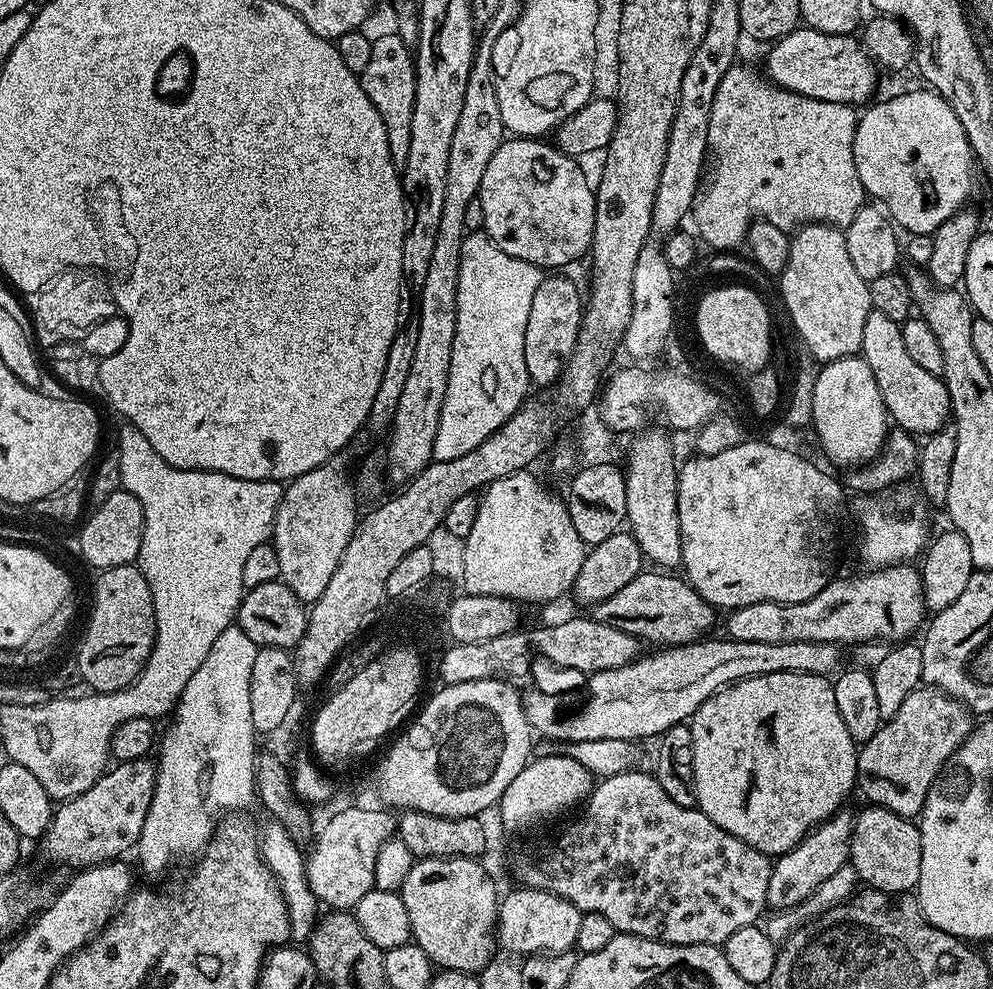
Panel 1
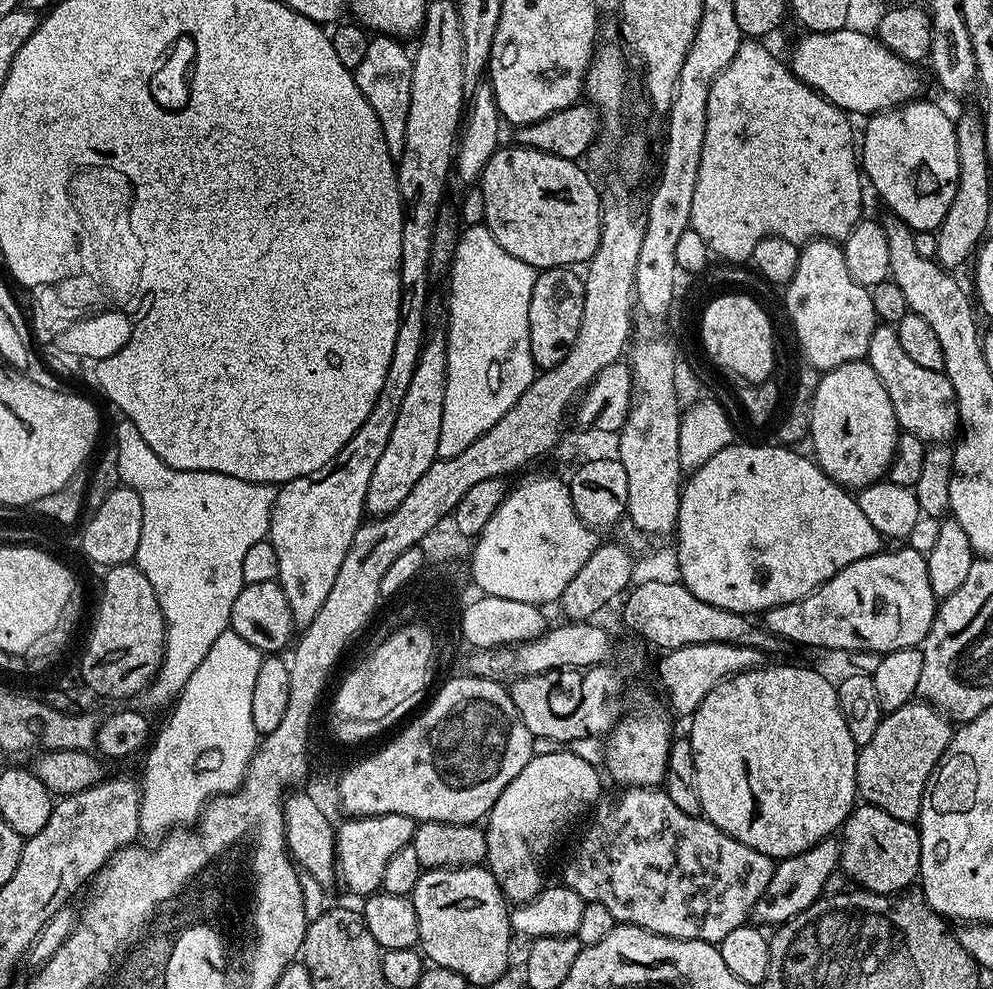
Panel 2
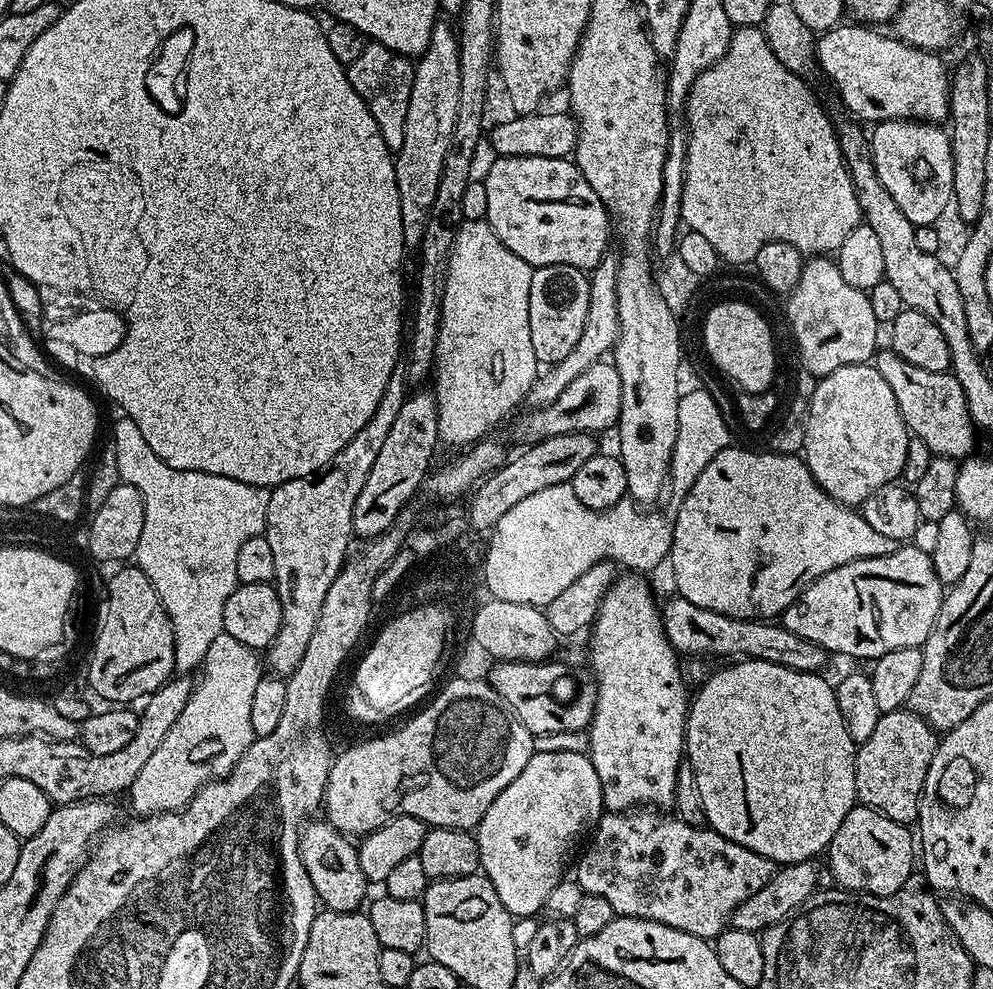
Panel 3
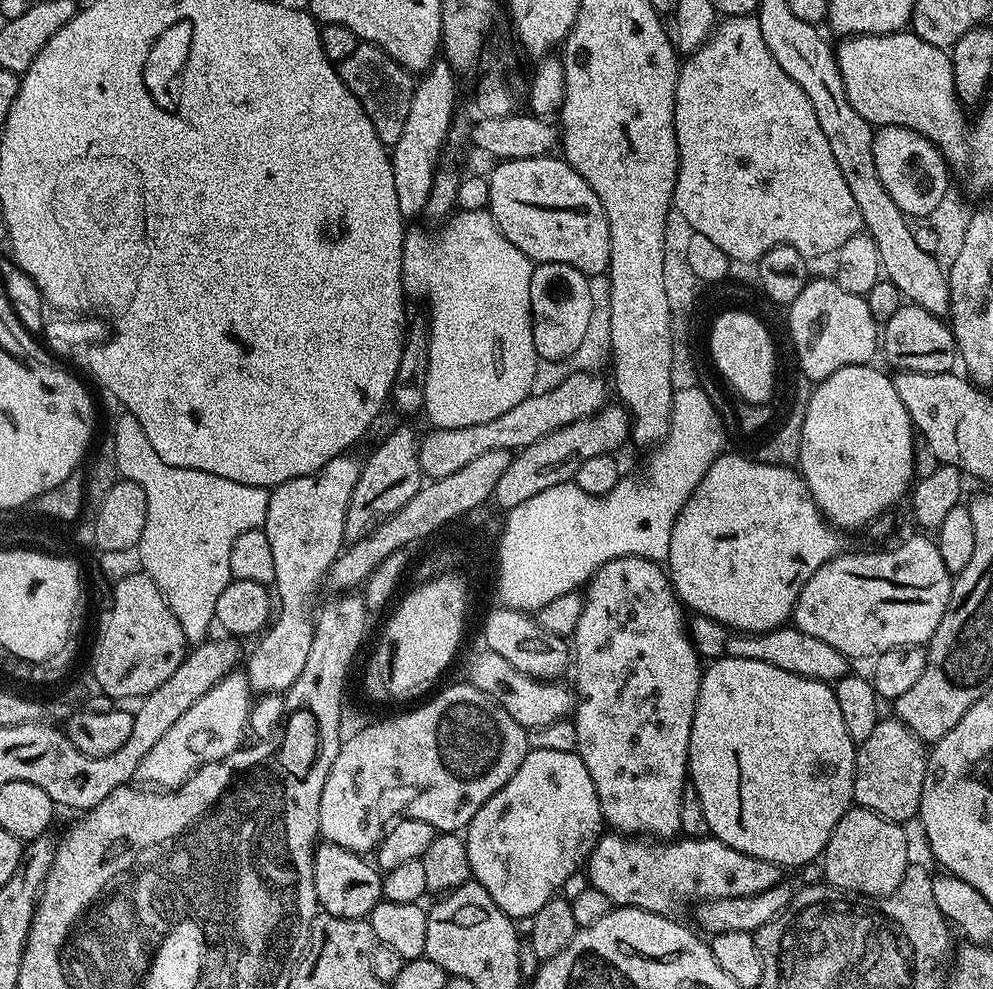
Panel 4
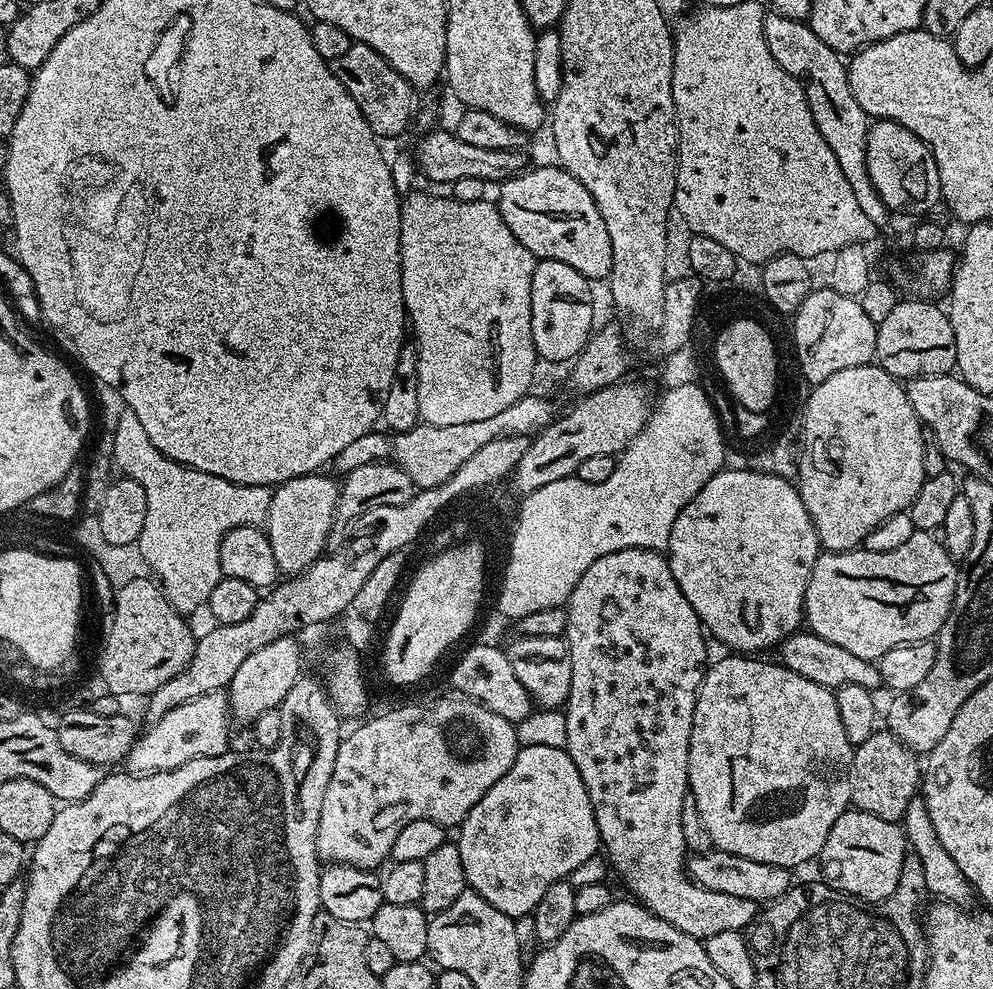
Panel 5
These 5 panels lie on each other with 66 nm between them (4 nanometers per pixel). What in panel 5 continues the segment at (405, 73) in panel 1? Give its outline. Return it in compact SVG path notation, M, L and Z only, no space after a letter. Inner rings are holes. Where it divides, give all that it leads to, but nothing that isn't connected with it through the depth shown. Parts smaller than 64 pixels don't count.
M354 42L350 50L346 50L346 54L341 54L330 63L334 78L338 78L338 82L346 86L346 94L350 94L354 102L358 102L358 110L362 110L376 137L400 136L407 130L408 123L413 123L413 86L406 82L406 78L402 78L402 74L398 74L398 70L394 70L394 66L390 66L390 62L386 62L386 58L382 58L382 54L378 54L378 50Z

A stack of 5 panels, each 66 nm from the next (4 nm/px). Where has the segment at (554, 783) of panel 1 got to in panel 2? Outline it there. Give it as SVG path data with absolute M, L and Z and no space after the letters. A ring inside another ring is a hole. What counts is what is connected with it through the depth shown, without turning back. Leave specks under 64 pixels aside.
M568 751L533 755L532 760L522 766L522 774L502 790L498 802L494 802L488 812L483 831L486 866L494 874L505 900L516 906L524 904L546 887L544 852L551 850L563 828L570 827L601 799L598 773L596 766Z

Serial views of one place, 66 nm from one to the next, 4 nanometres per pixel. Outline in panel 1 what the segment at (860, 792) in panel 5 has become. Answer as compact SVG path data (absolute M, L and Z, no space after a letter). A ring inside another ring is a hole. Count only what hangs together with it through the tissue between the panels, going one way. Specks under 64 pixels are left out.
M921 686L916 688L909 696L907 696L907 698L905 698L905 700L902 701L902 707L894 714L894 718L883 721L880 725L880 729L878 730L878 734L874 734L874 738L870 738L866 741L866 743L859 745L856 754L856 788L858 789L858 792L861 792L861 794L868 799L865 801L867 801L869 805L877 808L885 808L886 810L890 810L899 816L906 816L909 818L919 817L920 811L924 809L924 803L928 797L930 786L937 778L939 778L940 772L946 766L946 762L949 758L956 753L958 746L962 746L962 742L966 742L966 738L970 735L970 733L972 733L973 727L973 713L968 711L968 707L966 707L965 704L959 704L954 697L947 696L947 694L942 690L938 690L937 688L931 686Z

